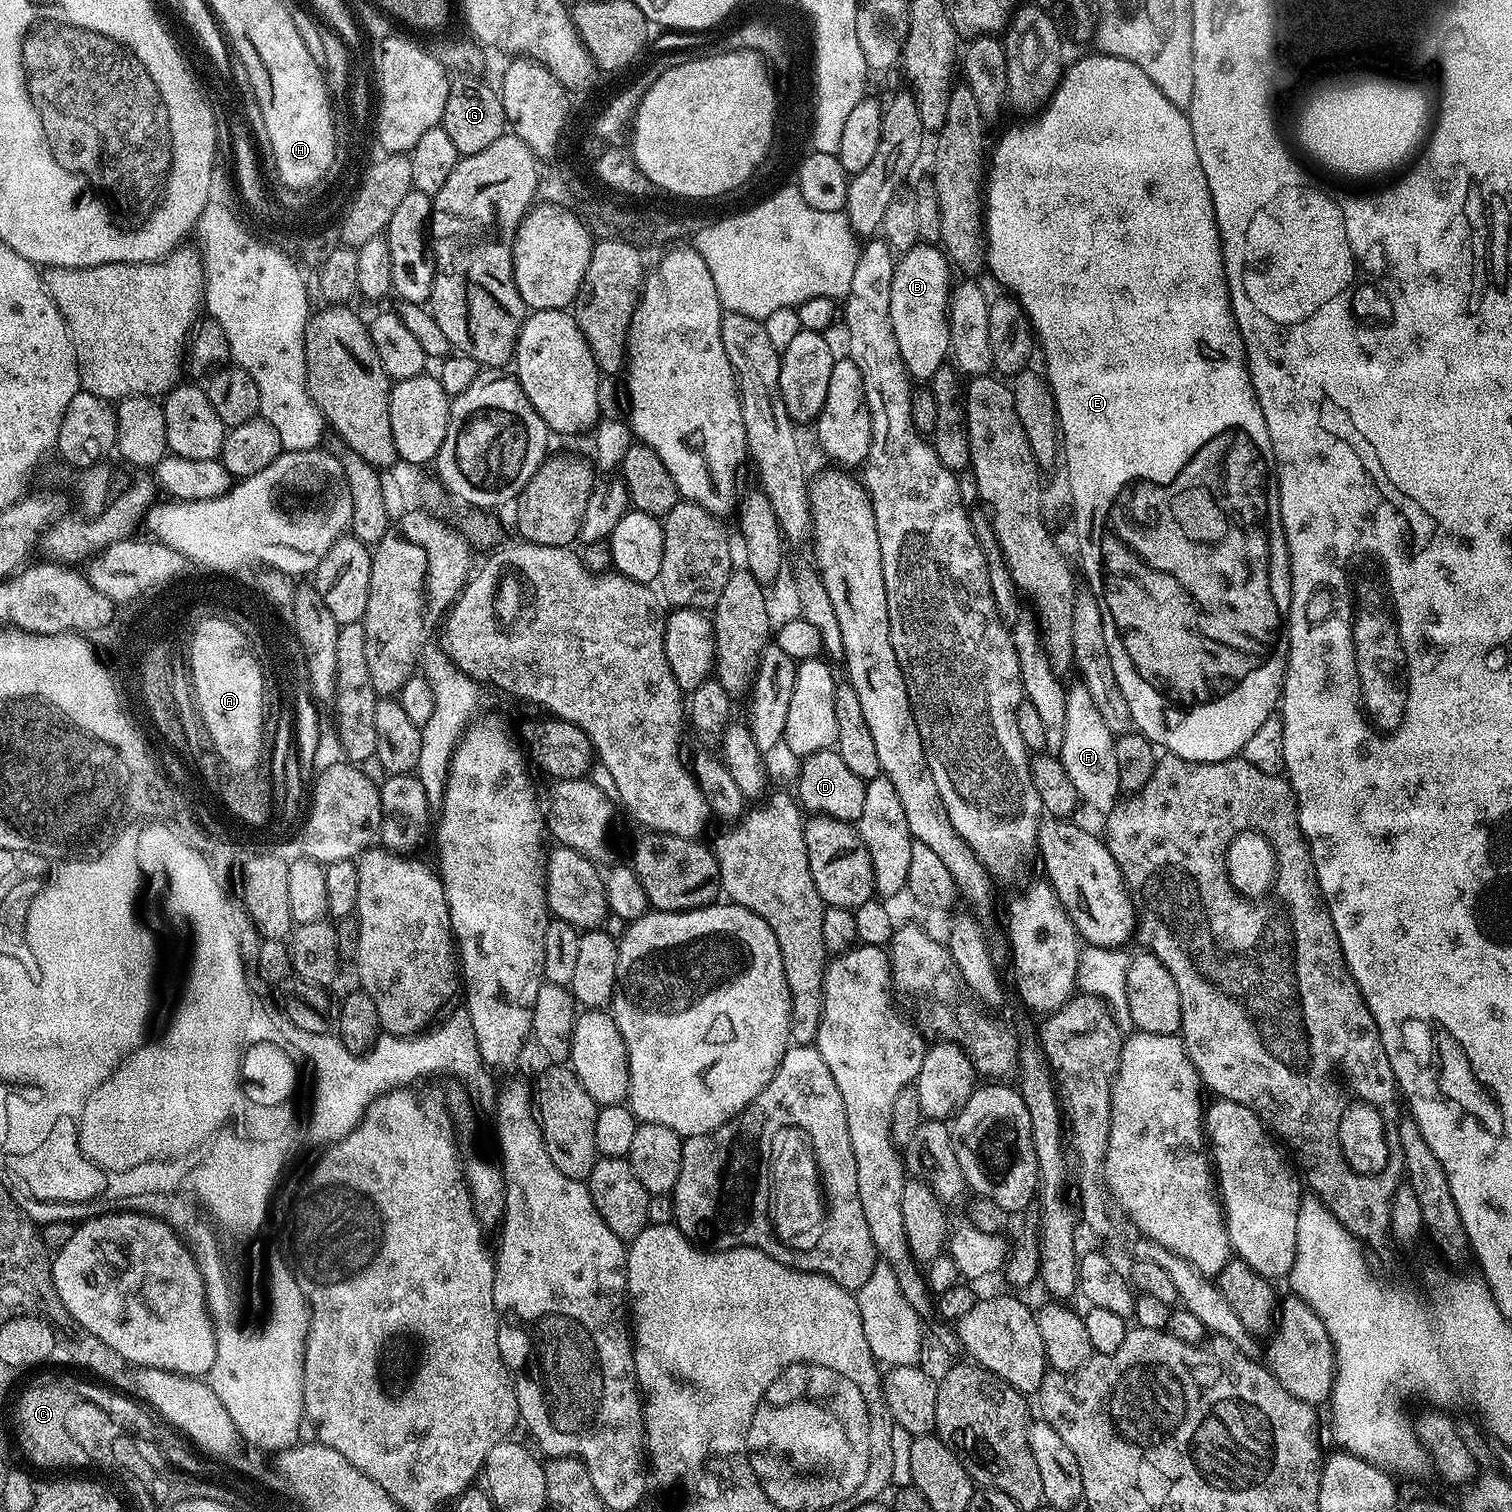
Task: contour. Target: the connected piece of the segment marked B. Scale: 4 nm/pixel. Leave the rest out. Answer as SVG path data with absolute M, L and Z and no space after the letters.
M917 242L909 252L903 253L896 260L894 283L890 285L890 322L894 326L894 339L898 341L898 354L902 354L902 362L908 375L917 381L920 379L920 382L931 381L932 375L939 368L945 367L950 356L948 301L954 287L952 274L954 275L954 272L948 257L934 244Z

